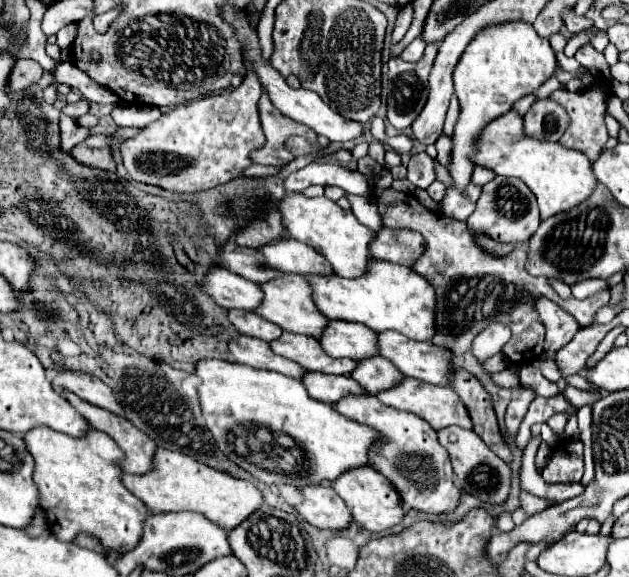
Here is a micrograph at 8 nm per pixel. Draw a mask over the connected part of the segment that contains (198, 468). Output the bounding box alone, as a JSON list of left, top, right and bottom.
[121,447,263,529]

